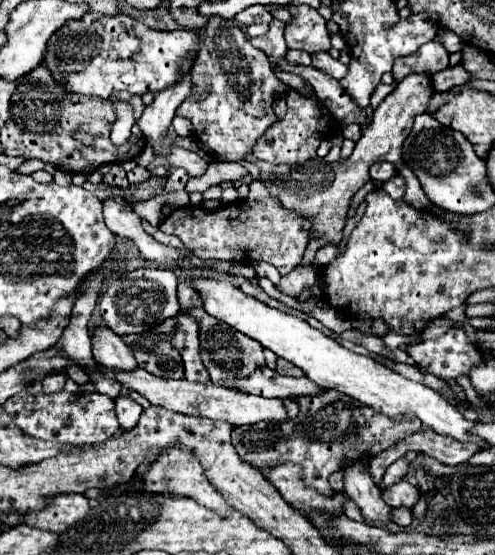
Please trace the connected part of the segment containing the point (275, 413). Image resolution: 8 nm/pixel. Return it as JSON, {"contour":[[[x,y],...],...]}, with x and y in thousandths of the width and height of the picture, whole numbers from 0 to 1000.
{"contour":[[[214,665],[214,672],[222,679],[230,679],[234,686],[242,686],[246,694],[263,697],[267,705],[291,712],[307,730],[323,730],[323,733],[335,733],[335,737],[347,737],[360,744],[376,744],[376,748],[448,755],[469,766],[501,766],[501,762],[517,762],[517,759],[574,759],[574,751],[582,751],[566,719],[501,712],[501,708],[469,705],[469,701],[457,701],[444,694],[428,694],[428,690],[384,690],[376,683],[364,683],[364,686],[327,683],[327,679],[311,679],[307,672],[299,672],[291,665],[275,665],[275,672],[222,672]]]}

